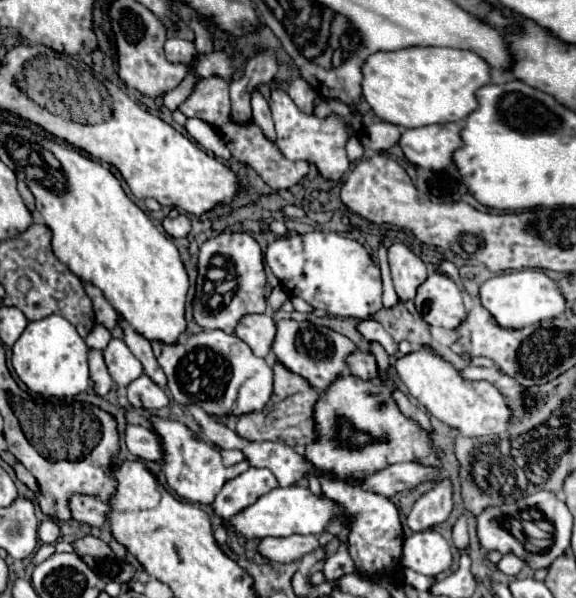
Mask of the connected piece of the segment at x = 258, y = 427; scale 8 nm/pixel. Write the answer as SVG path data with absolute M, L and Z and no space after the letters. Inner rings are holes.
M281 363L273 365L275 371L275 387L273 387L273 399L271 405L265 407L261 413L249 413L239 419L237 423L237 435L247 441L283 441L287 445L307 445L313 441L313 405L319 397L319 391L313 389L303 377L297 377L295 373L287 371ZM281 405L281 415L279 415Z

